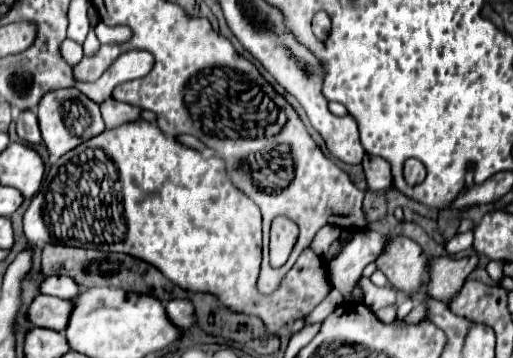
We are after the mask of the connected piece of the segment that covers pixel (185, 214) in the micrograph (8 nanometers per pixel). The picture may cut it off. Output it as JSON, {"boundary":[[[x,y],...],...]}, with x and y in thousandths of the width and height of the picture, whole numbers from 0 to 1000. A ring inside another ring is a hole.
{"boundary":[[[261,338],[230,360],[195,372],[191,383],[160,399],[129,439],[121,439],[121,455],[113,450],[113,461],[101,472],[101,489],[101,500],[113,506],[152,506],[152,528],[125,528],[129,539],[121,545],[94,539],[62,550],[47,595],[47,651],[58,679],[133,673],[133,684],[140,690],[183,690],[187,701],[257,712],[308,746],[316,768],[324,768],[331,785],[363,813],[413,818],[441,863],[507,885],[526,936],[542,936],[546,919],[558,913],[565,897],[593,891],[643,813],[643,802],[635,796],[635,746],[628,723],[620,723],[600,690],[589,701],[569,751],[554,768],[546,802],[534,818],[503,818],[499,785],[511,712],[507,584],[452,517],[433,444],[421,444],[417,433],[394,433],[370,411],[351,405],[339,388],[324,388],[300,344]],[[129,450],[136,450],[136,461],[152,461],[148,494],[133,489],[136,466],[129,466]],[[117,478],[125,478],[129,494],[109,494]]]}

